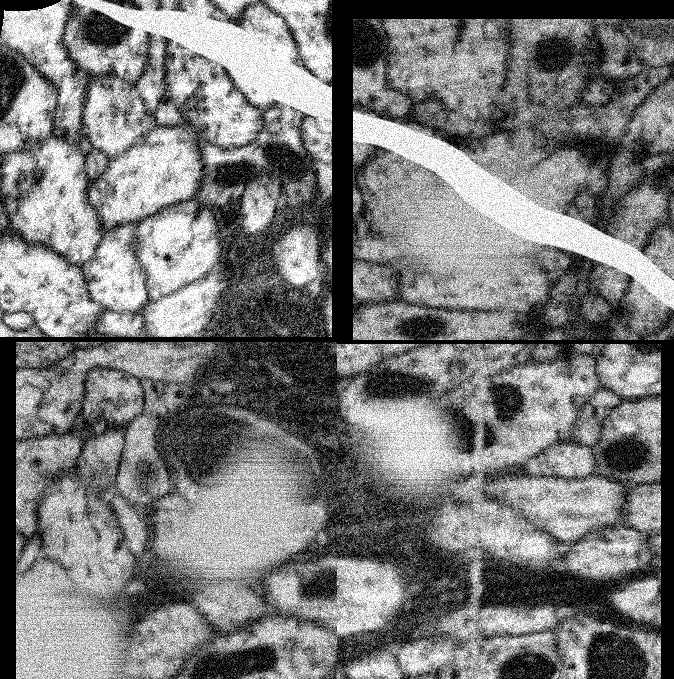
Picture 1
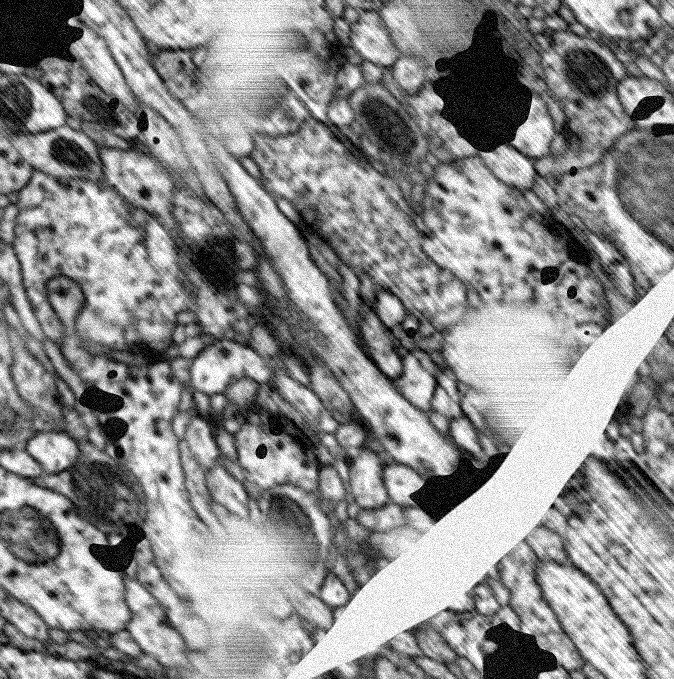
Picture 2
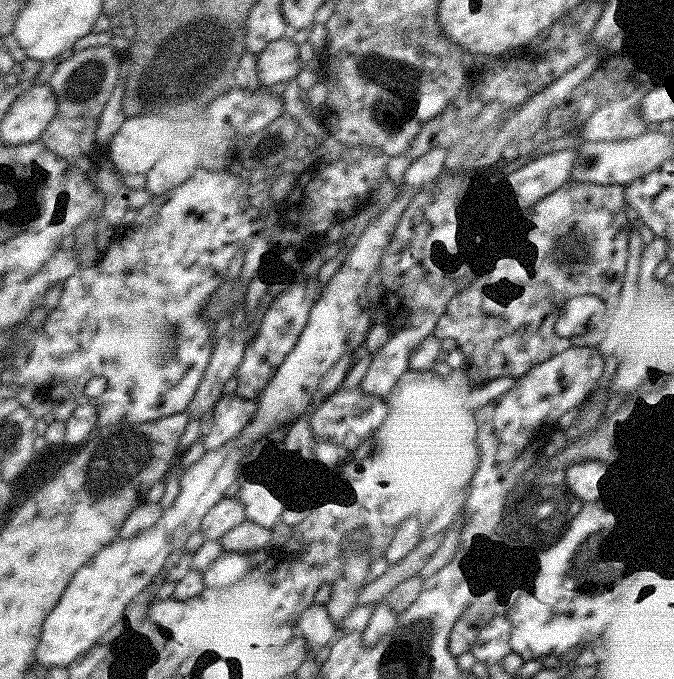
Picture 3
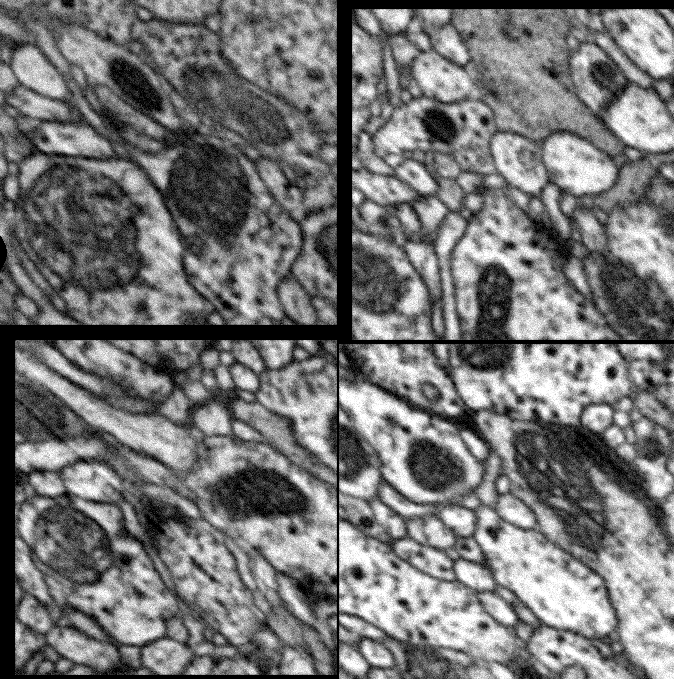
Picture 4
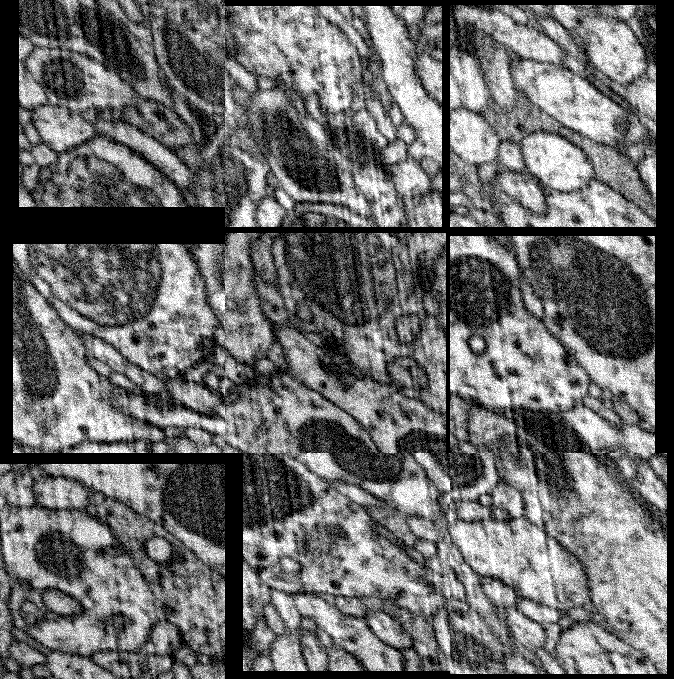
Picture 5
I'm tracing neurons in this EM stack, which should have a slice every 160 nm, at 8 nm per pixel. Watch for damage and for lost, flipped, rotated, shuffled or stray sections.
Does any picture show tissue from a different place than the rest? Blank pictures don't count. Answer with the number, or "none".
1

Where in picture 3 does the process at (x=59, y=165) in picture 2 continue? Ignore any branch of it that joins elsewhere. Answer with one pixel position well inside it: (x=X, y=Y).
(x=605, y=163)

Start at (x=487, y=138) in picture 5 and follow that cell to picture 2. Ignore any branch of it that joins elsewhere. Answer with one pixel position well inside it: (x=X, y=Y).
(x=508, y=165)

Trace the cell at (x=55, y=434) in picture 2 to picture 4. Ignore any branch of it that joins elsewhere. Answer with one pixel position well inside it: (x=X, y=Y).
(x=91, y=480)

